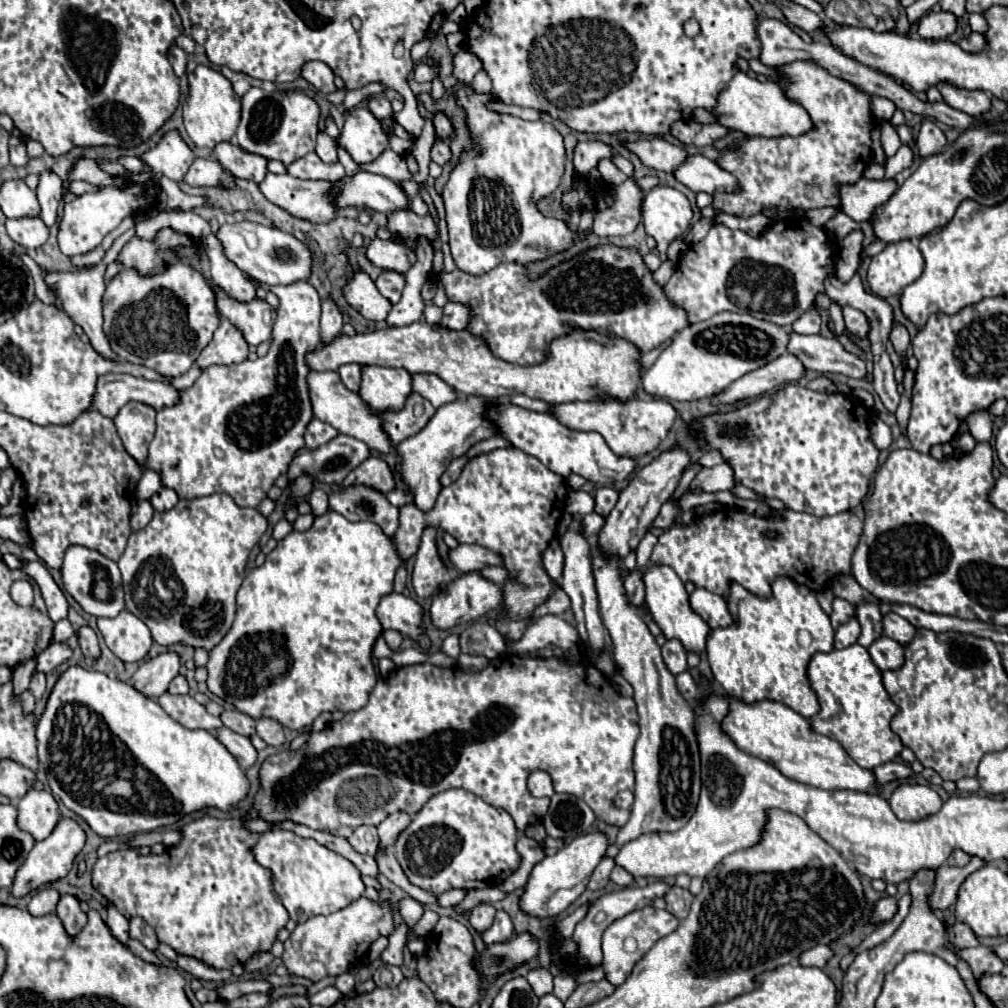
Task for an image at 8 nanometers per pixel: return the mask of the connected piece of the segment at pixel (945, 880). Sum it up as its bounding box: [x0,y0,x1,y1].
[931,856,985,910]

